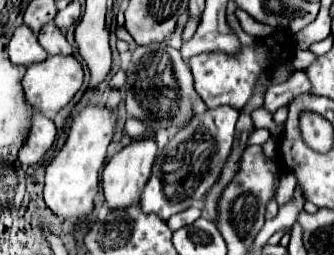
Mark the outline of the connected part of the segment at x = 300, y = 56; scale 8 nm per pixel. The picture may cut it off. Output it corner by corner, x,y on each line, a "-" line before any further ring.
297,50
297,52
293,52
293,56
291,56
291,62
293,62
293,68
295,68
295,70
305,70
305,68
309,68
315,60
317,60
317,54
313,54
311,50

